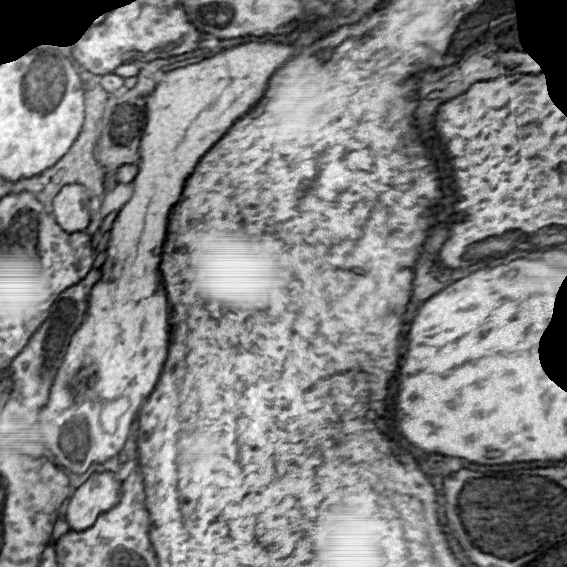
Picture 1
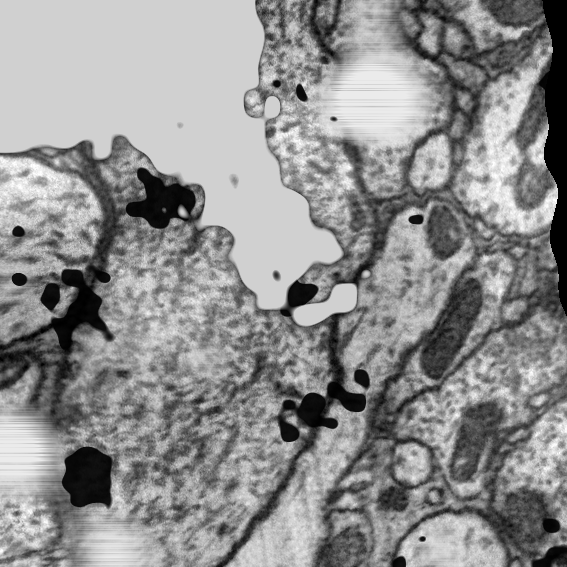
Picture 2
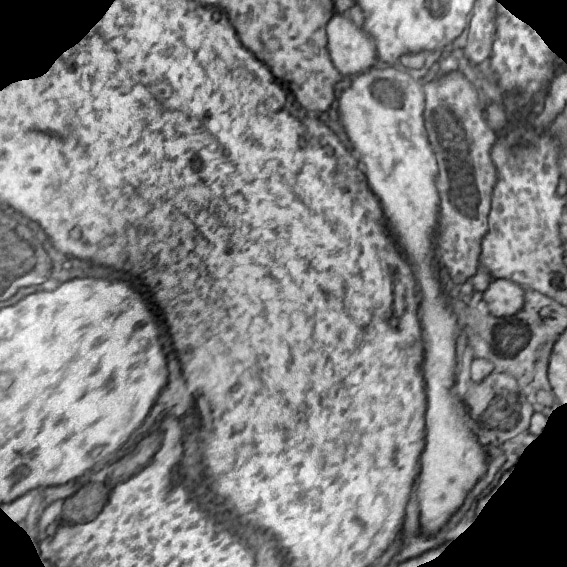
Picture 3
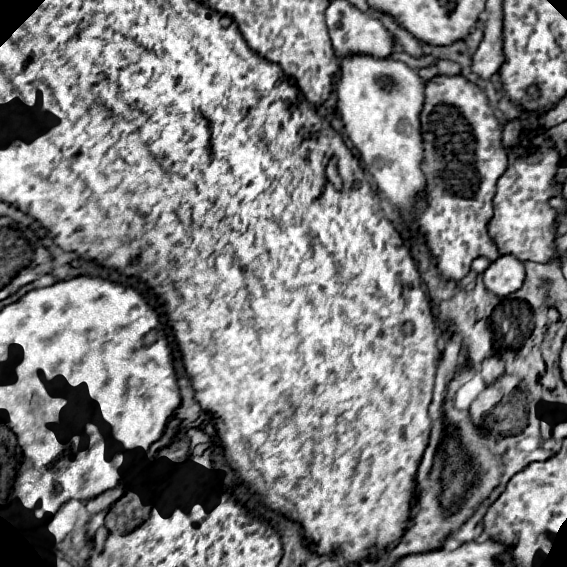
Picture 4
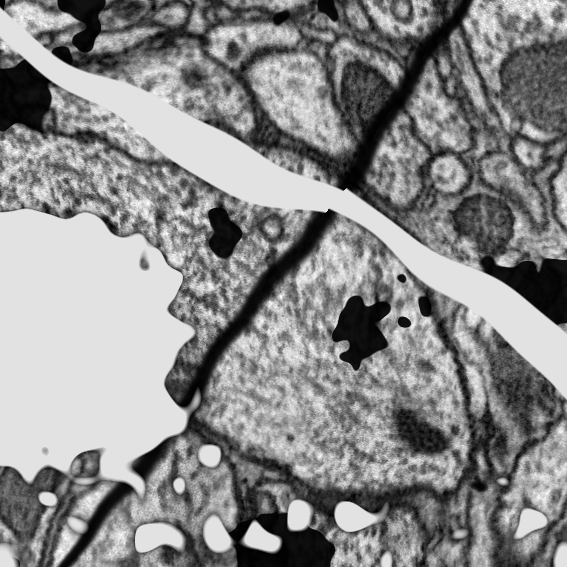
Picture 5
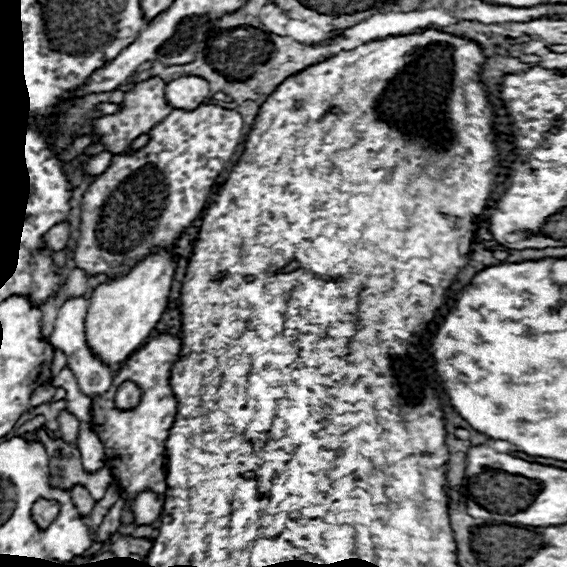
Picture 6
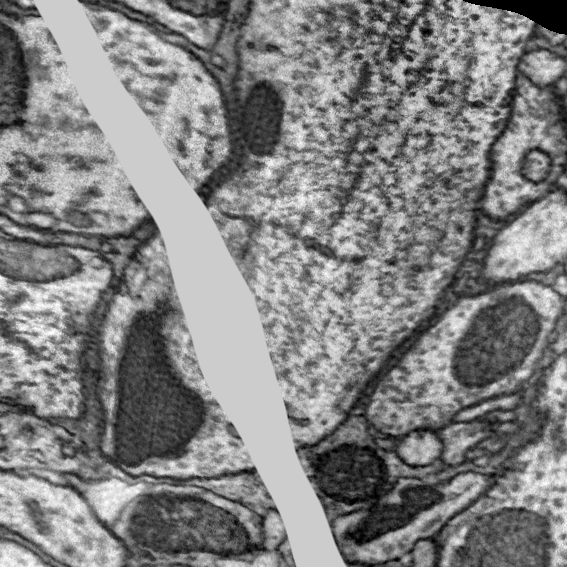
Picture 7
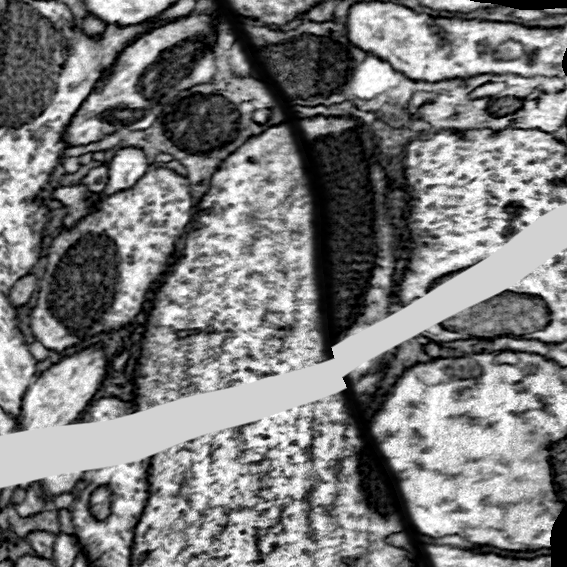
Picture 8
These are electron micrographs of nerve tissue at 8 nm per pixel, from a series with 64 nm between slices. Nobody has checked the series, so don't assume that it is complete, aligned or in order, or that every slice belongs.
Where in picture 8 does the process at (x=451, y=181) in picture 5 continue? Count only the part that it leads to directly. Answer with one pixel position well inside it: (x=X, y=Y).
(x=129, y=165)

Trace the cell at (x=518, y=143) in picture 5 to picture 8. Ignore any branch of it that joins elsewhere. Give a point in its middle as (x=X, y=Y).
(x=93, y=27)

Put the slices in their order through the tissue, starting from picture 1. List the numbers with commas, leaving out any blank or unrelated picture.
1, 2, 3, 4, 5, 6, 7, 8

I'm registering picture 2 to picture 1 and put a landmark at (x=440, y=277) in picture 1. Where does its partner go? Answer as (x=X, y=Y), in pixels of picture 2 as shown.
(x=32, y=350)

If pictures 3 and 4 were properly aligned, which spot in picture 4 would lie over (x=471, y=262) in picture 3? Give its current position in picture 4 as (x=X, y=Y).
(x=472, y=245)

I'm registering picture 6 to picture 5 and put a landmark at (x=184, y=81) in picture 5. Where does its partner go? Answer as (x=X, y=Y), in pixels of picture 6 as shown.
(x=131, y=402)

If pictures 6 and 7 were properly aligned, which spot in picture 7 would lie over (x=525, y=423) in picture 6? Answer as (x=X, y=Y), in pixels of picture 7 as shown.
(x=151, y=58)

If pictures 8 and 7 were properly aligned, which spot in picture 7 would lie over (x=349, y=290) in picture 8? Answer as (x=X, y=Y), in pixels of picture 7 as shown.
(x=152, y=301)

